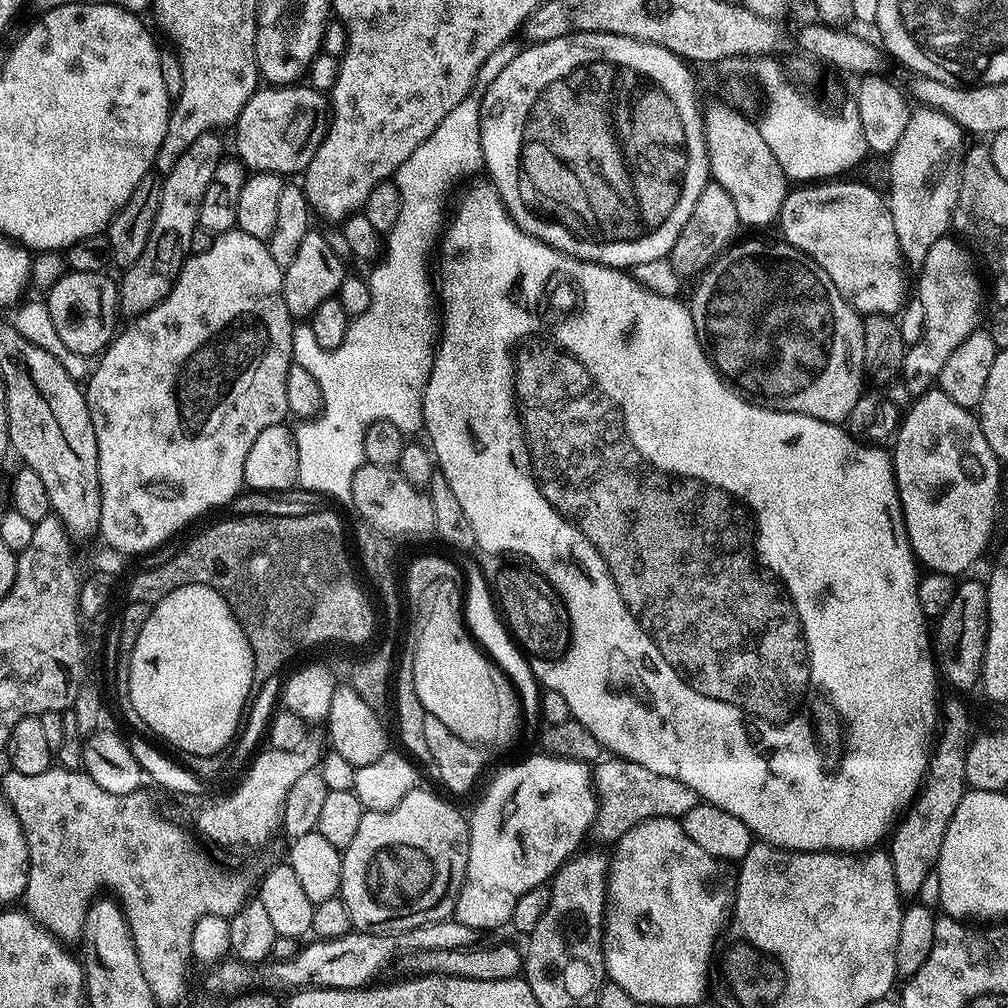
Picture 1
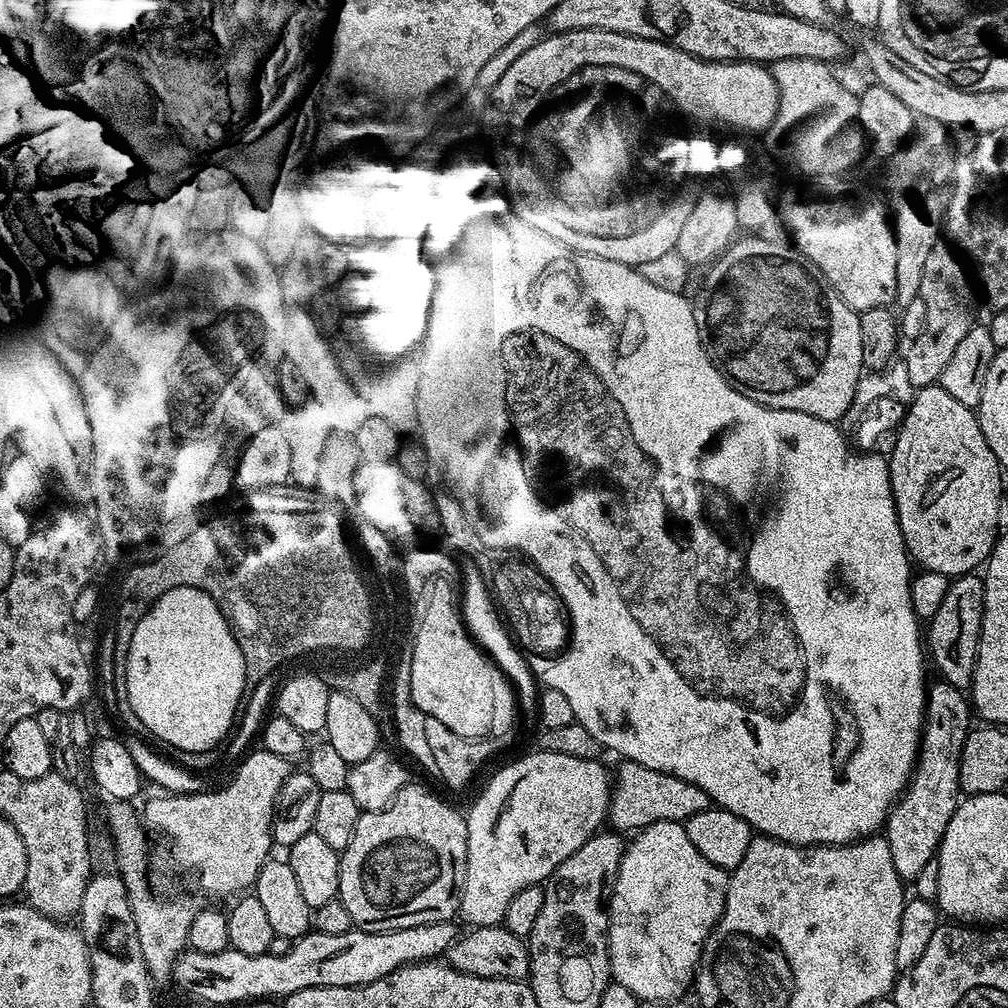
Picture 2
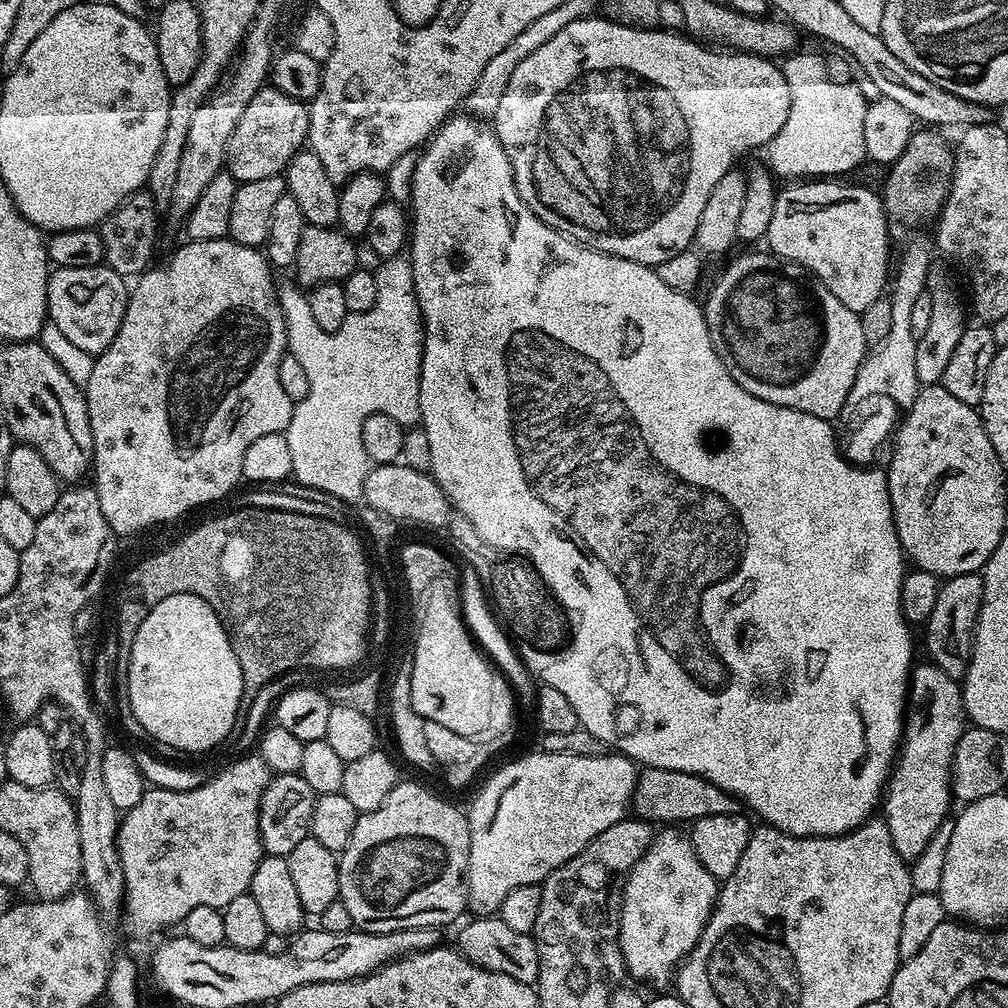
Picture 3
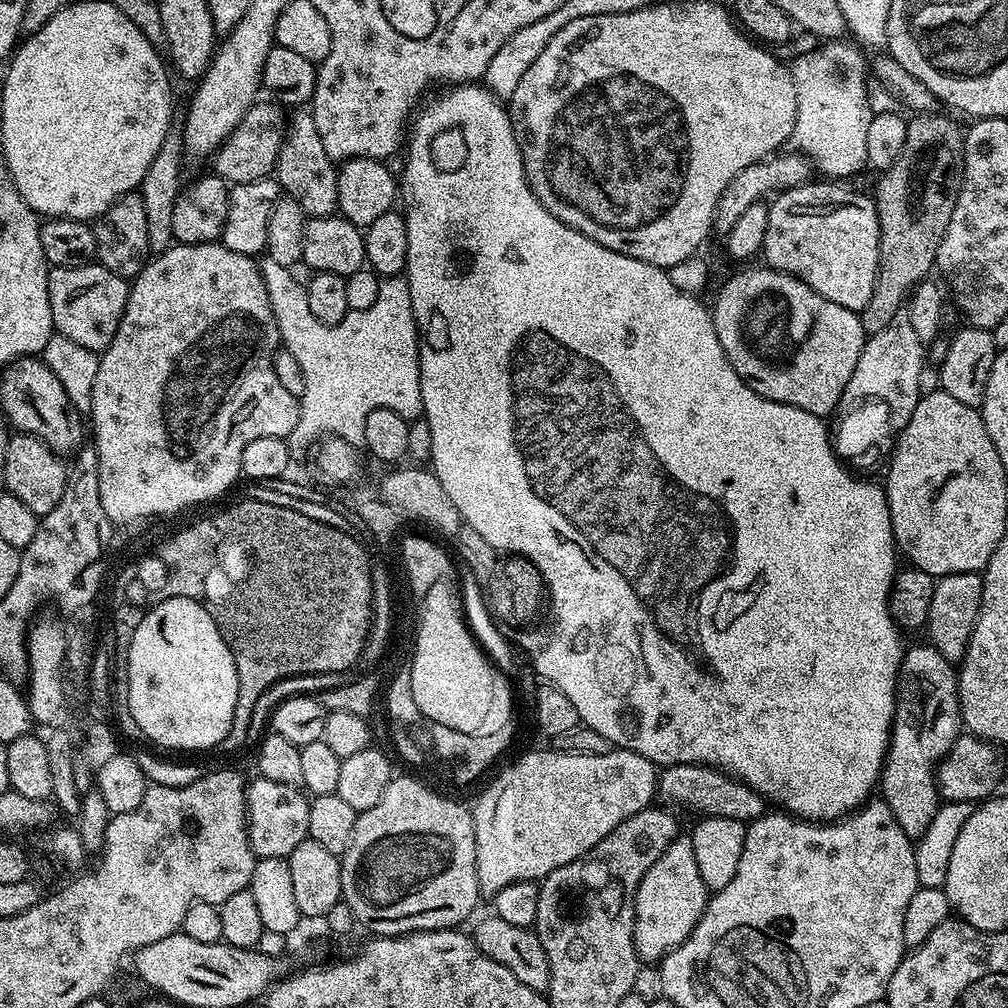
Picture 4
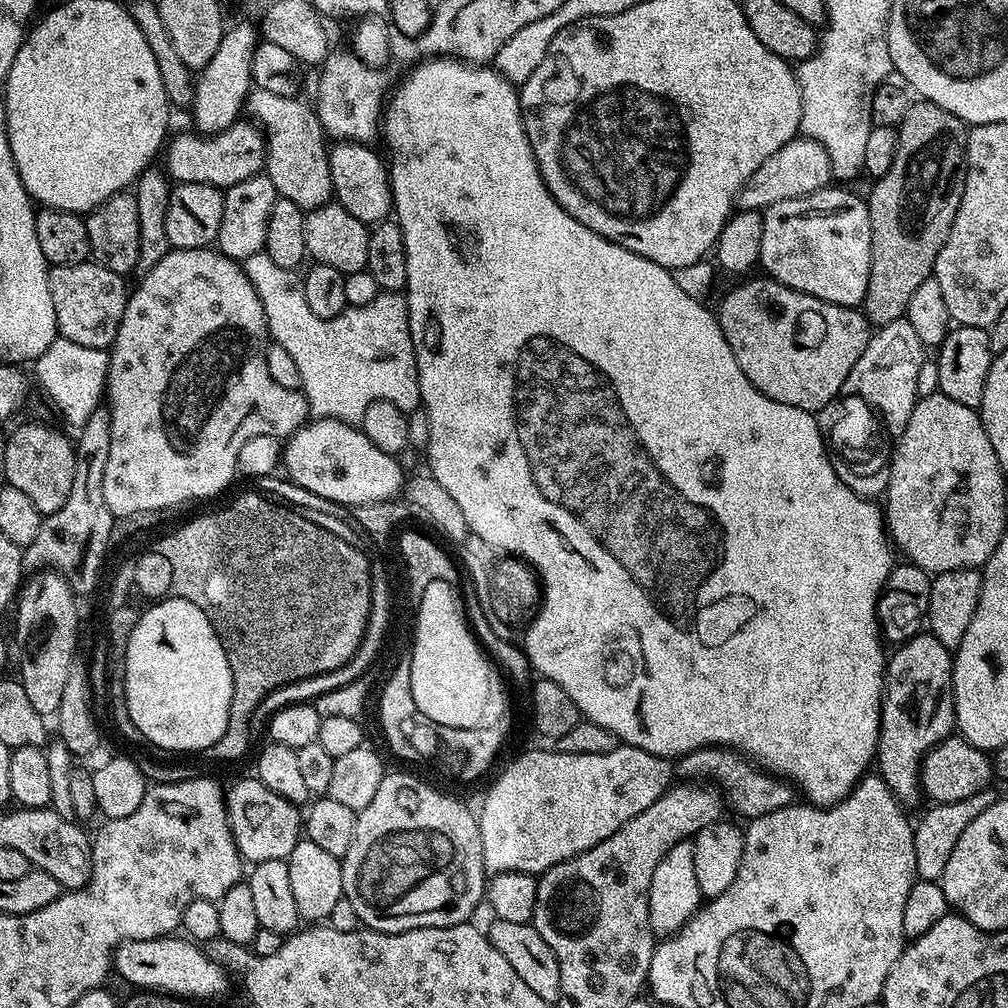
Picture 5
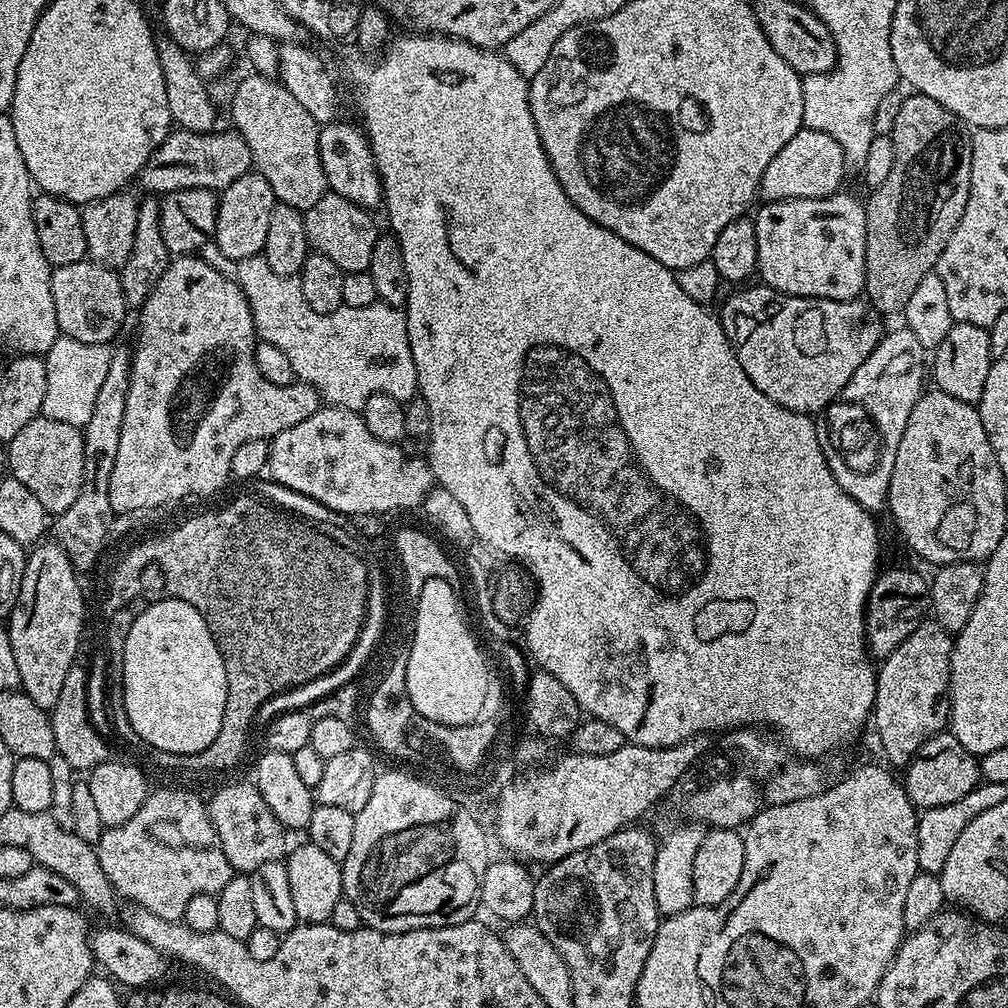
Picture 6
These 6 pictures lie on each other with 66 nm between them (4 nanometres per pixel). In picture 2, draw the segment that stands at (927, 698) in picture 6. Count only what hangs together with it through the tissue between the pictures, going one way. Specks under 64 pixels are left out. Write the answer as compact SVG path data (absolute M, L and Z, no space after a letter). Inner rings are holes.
M937 682L929 683L926 691L928 701L924 703L924 730L916 768L886 821L890 858L894 858L894 870L898 870L901 880L905 882L915 882L926 862L936 859L946 826L950 826L950 818L954 818L954 810L962 799L960 755L974 724L969 697L961 689Z

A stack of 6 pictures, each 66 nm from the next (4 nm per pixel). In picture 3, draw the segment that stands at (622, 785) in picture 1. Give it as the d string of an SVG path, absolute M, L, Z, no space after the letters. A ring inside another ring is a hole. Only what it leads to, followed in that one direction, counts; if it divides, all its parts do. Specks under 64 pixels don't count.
M645 767L636 777L636 792L632 796L630 808L639 819L655 822L657 825L660 823L660 826L684 826L698 818L710 818L710 814L736 812L738 801L735 796L723 792L721 788L714 786L714 782L698 774Z

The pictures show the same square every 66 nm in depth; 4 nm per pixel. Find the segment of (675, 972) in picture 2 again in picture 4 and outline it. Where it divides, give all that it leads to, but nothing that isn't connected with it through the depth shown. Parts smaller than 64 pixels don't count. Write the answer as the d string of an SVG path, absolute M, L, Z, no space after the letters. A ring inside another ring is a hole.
M678 838L666 849L662 858L658 858L650 870L646 870L634 899L636 952L641 961L659 962L691 934L710 899L708 887L702 882L702 874L698 874L698 862L694 862L691 839Z

